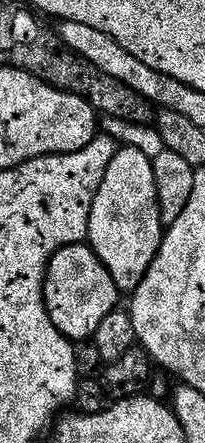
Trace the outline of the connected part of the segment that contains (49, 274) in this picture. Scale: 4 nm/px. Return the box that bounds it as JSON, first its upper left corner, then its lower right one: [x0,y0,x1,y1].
[44,243,122,341]

